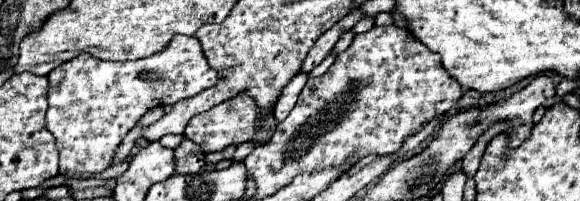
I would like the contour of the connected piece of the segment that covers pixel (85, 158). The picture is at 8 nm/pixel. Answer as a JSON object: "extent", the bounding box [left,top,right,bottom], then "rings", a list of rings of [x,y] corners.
{"extent":[47,35,217,177],"rings":[[[175,35],[165,51],[137,61],[101,61],[81,53],[53,69],[47,79],[47,129],[57,141],[59,173],[81,177],[99,173],[109,165],[115,147],[145,111],[165,103],[173,105],[213,87],[217,71],[209,67],[197,37]]]}

